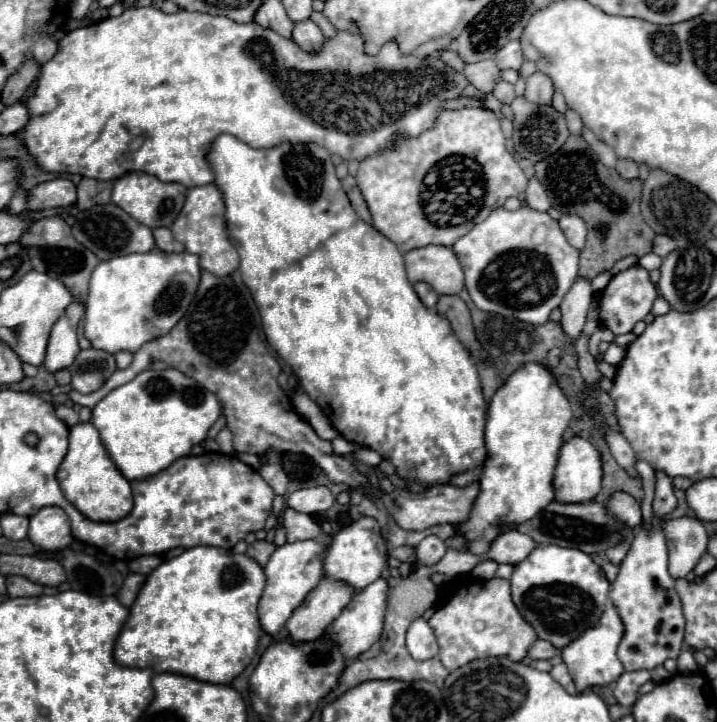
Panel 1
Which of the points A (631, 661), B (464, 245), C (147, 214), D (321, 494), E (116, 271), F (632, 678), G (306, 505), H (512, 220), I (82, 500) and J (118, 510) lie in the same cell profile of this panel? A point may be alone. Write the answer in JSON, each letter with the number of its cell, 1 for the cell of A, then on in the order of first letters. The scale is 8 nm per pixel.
{"A":1,"B":2,"C":3,"D":4,"E":5,"F":6,"G":4,"H":2,"I":7,"J":7}

